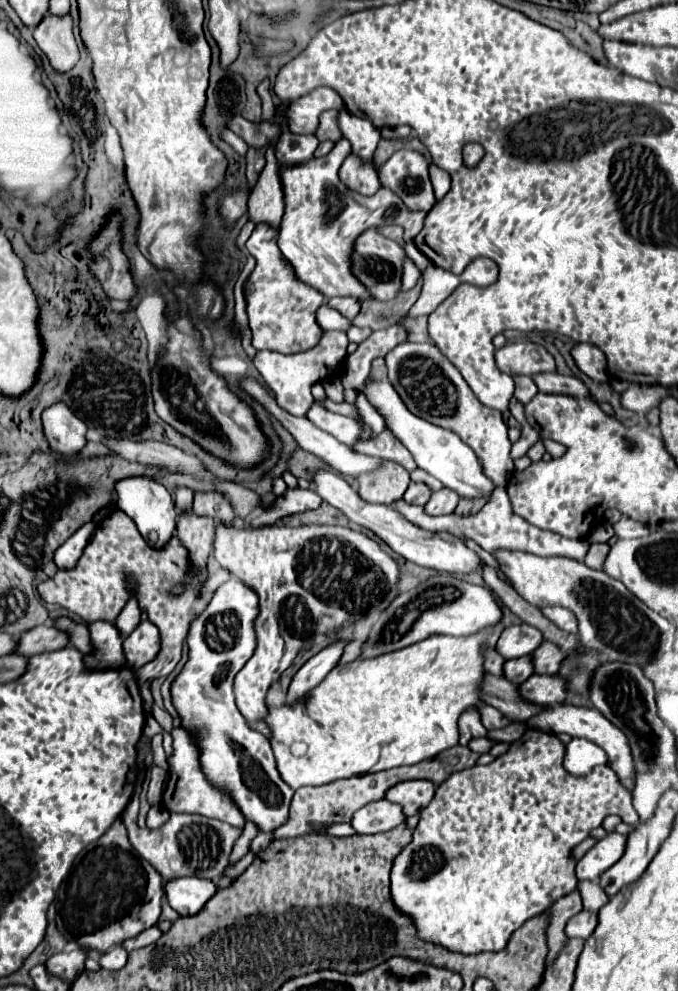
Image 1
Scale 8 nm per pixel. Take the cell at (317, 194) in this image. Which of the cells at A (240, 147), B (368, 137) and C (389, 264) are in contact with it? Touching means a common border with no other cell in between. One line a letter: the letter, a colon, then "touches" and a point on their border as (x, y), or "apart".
A: apart
B: touches (349, 141)
C: touches (351, 262)

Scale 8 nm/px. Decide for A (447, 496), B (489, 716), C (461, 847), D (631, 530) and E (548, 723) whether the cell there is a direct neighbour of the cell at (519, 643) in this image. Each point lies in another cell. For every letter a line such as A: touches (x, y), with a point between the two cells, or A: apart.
A: apart
B: apart
C: apart
D: apart
E: apart

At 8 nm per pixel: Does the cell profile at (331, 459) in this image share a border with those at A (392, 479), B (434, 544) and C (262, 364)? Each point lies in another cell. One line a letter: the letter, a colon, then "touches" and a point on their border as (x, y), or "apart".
A: touches (372, 471)
B: touches (339, 473)
C: touches (285, 410)

